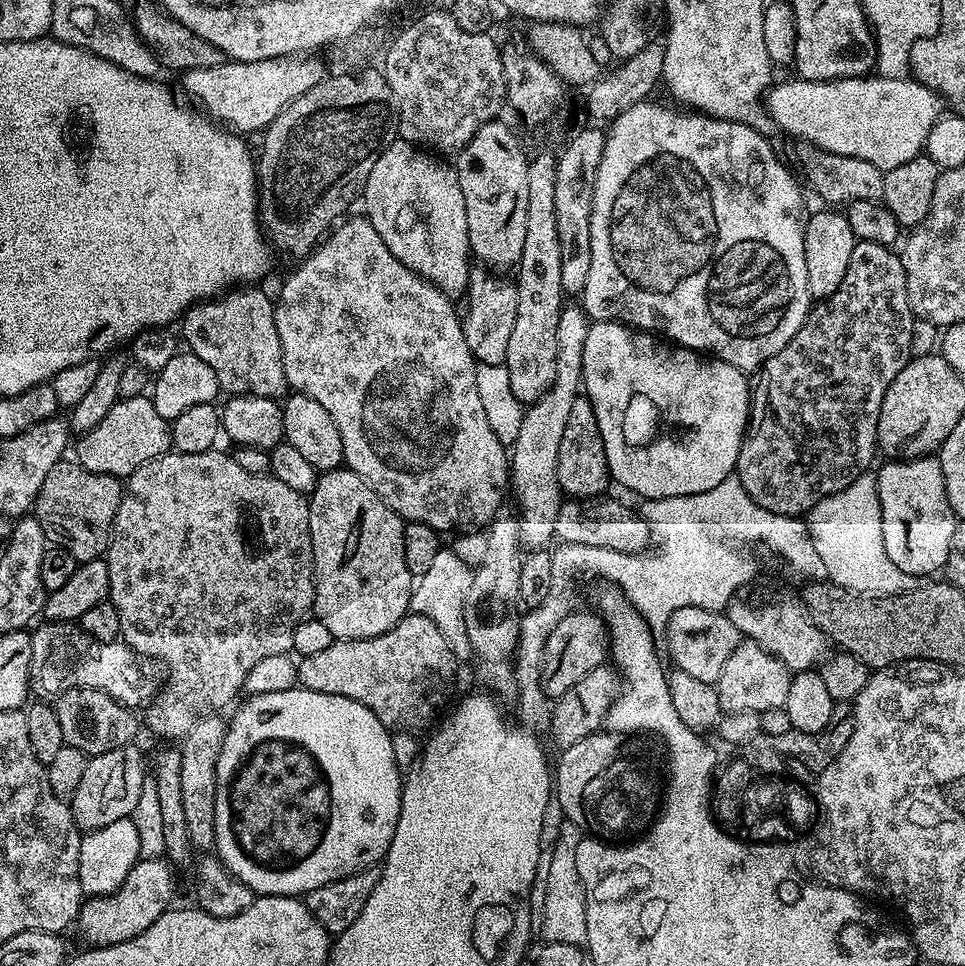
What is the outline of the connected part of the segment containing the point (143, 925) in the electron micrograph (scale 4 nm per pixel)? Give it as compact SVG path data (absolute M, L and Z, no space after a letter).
M141 858L126 876L126 882L109 896L85 899L80 907L78 929L92 946L126 942L146 930L159 916L173 907L176 876L173 865L164 858Z

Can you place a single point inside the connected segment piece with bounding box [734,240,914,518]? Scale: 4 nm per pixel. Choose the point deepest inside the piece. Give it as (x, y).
(813, 418)

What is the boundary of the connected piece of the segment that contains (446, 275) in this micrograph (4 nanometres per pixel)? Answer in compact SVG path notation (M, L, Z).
M393 139L370 170L370 177L364 183L362 204L364 200L365 217L381 235L382 242L386 243L390 252L410 271L431 281L450 298L456 298L456 295L463 295L468 289L472 255L466 223L466 206L462 188L458 184L457 172L451 163L446 164L442 161L444 160L406 140Z

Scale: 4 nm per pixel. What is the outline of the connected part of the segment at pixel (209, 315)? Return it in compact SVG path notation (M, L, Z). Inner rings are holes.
M240 286L235 290L229 291L227 294L221 295L219 298L205 300L199 304L193 304L182 317L182 325L184 324L184 336L182 332L182 340L186 343L187 351L193 352L198 358L202 358L202 362L206 362L206 366L210 366L210 370L214 370L214 378L218 378L221 389L229 397L233 396L261 396L262 398L270 398L279 401L281 397L289 391L288 379L286 378L286 370L282 366L282 342L278 342L278 326L276 325L276 306L273 297L267 296L260 289L260 286Z

